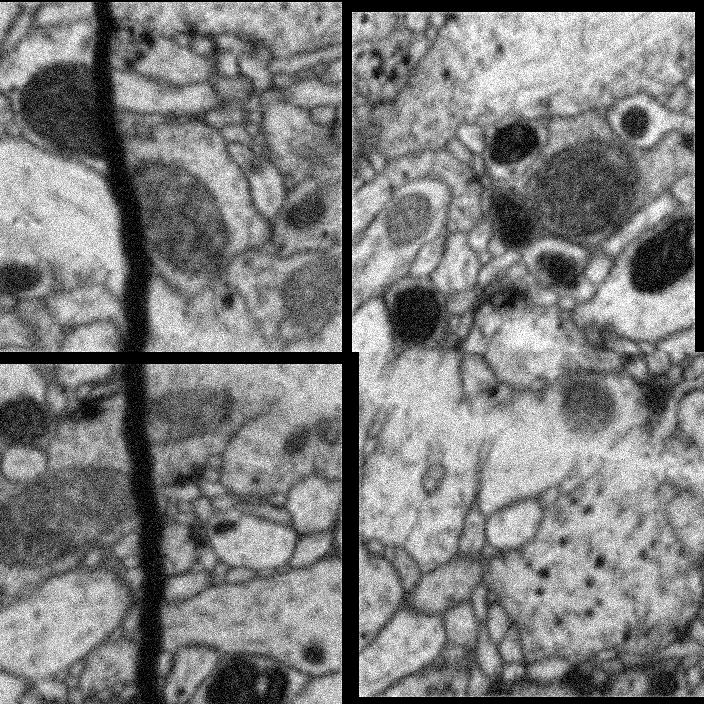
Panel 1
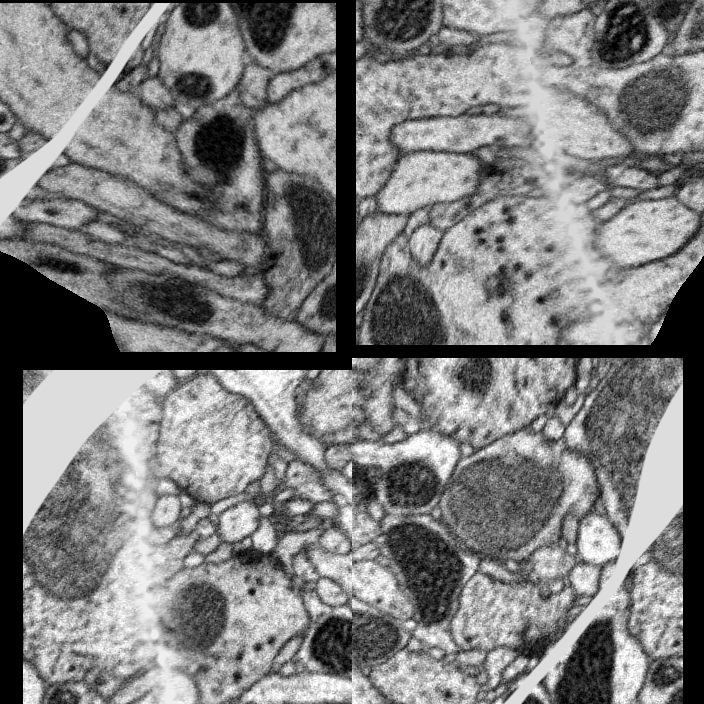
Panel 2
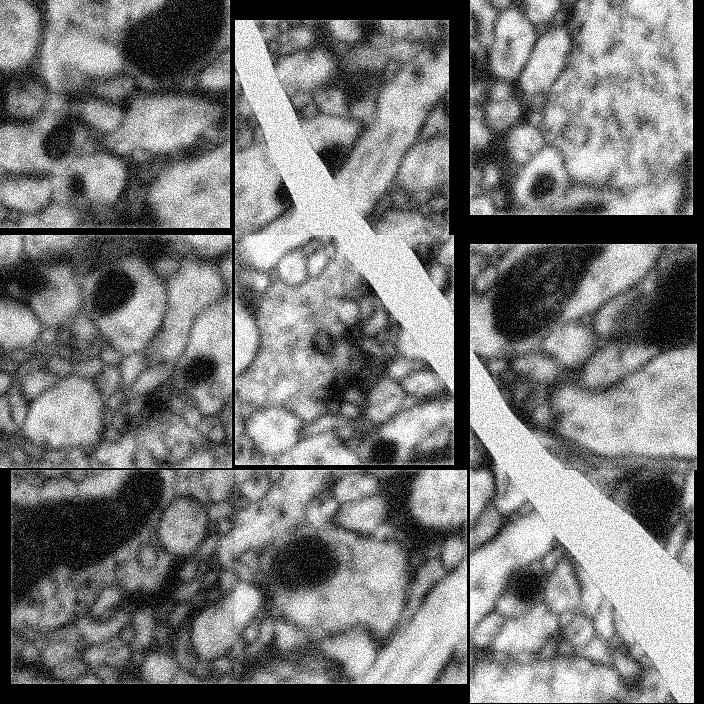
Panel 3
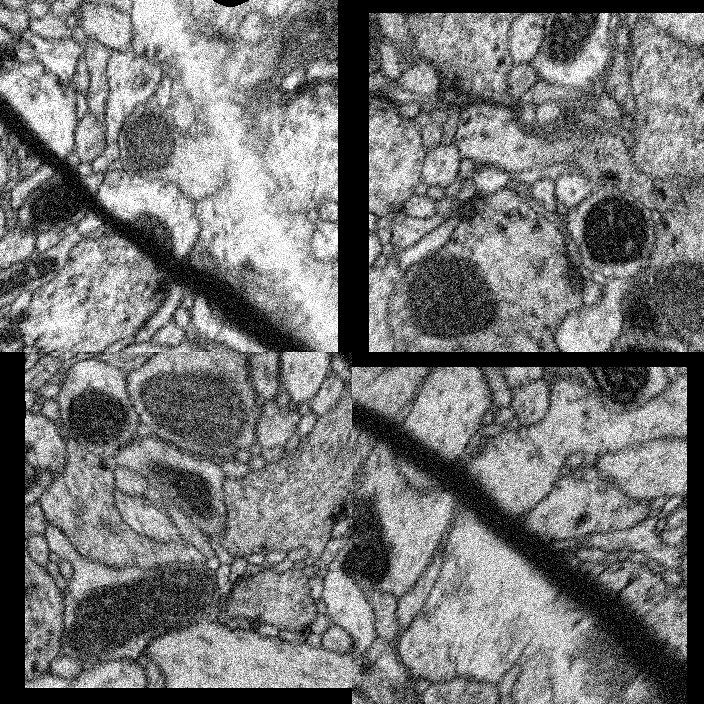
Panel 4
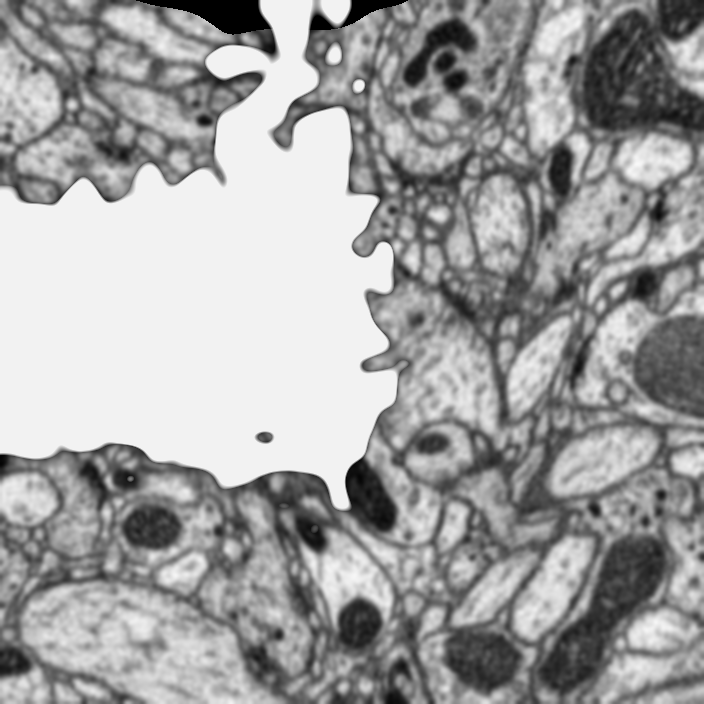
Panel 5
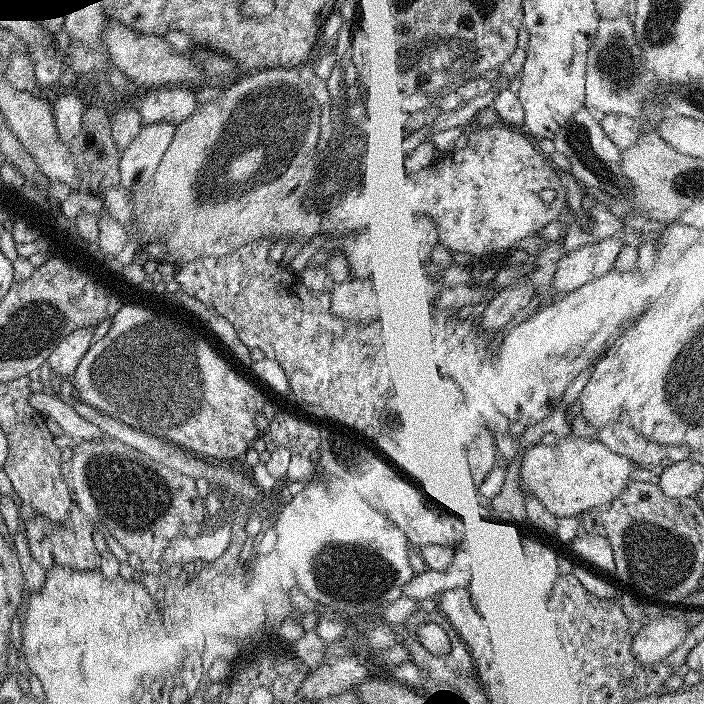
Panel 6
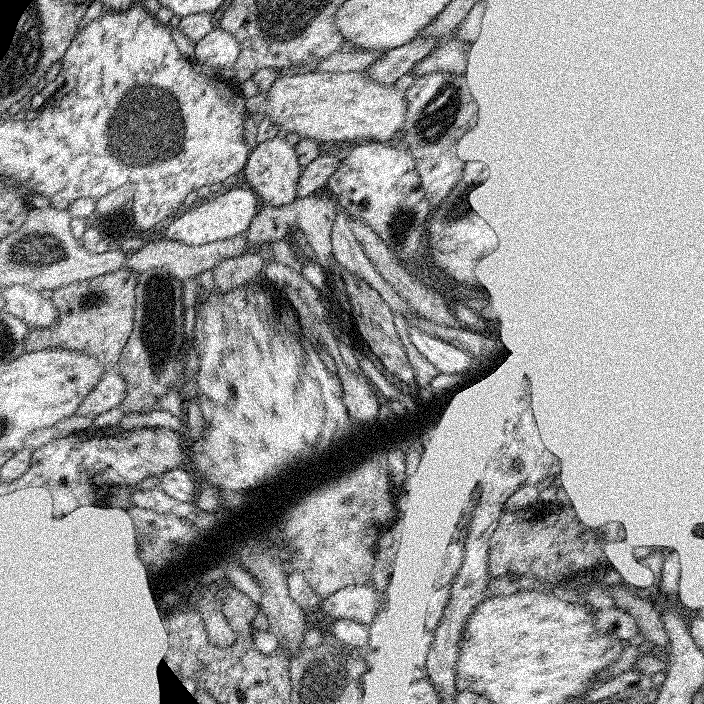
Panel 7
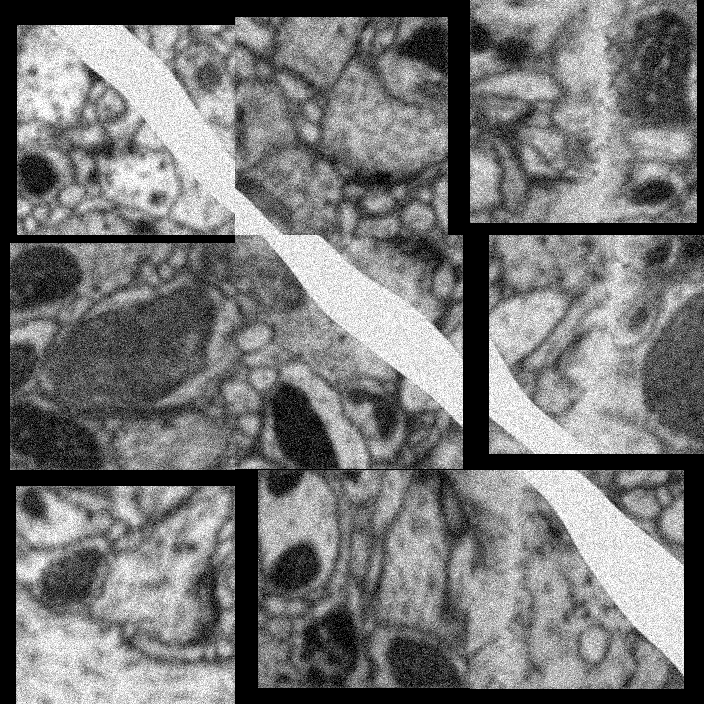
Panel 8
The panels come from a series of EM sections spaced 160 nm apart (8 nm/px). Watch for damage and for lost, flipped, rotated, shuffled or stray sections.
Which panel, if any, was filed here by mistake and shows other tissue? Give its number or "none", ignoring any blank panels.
3

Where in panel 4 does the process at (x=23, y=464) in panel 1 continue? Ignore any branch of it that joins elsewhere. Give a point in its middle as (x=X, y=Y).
(x=146, y=519)

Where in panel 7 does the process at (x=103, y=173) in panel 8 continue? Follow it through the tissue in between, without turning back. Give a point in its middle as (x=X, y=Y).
(x=526, y=658)

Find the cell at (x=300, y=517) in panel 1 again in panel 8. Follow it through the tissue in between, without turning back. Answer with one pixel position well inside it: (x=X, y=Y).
(x=307, y=425)

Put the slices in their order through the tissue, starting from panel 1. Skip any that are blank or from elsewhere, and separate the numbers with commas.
1, 4, 2, 8, 5, 6, 7

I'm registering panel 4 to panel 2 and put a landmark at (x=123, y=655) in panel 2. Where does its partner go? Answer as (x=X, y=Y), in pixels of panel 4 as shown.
(x=380, y=390)

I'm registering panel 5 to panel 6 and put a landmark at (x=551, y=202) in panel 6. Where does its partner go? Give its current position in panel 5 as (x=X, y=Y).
(x=533, y=243)

